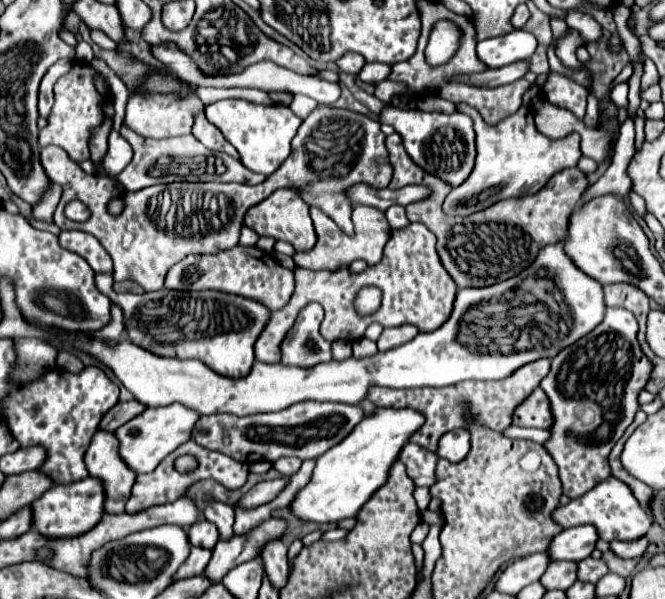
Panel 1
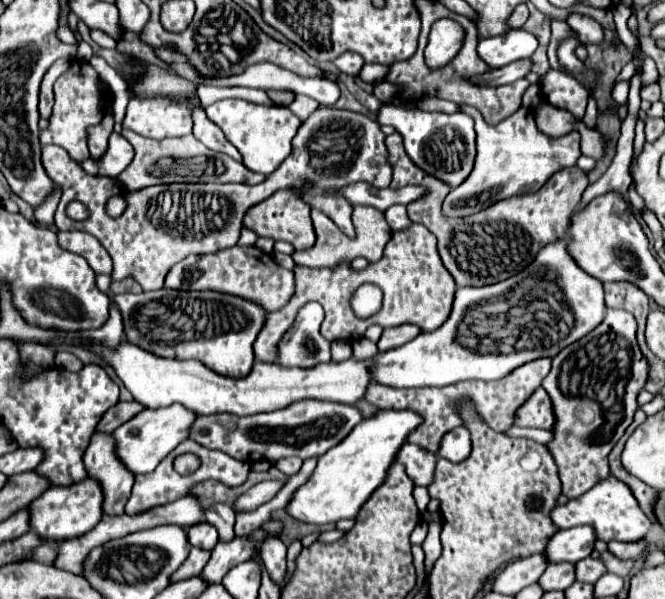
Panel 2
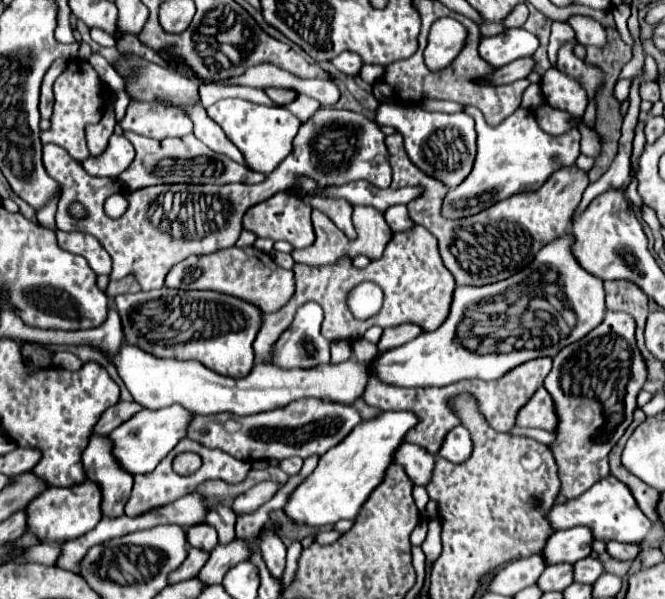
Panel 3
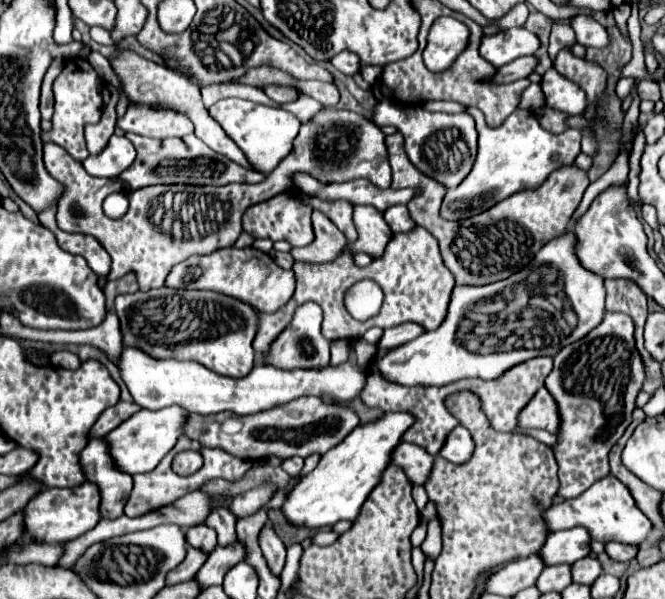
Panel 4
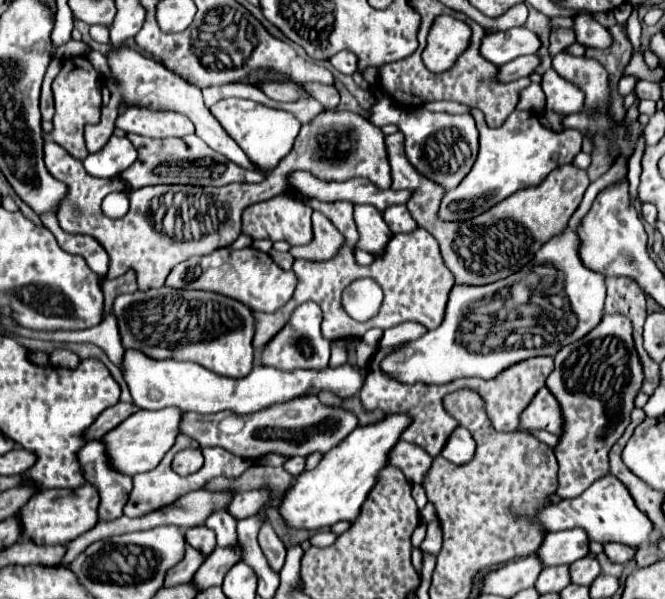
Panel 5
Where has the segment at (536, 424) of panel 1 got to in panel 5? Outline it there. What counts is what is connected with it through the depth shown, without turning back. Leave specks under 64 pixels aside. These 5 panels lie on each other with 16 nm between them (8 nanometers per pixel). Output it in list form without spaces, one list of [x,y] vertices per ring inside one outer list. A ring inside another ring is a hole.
[[[540,388],[526,410],[520,414],[522,428],[542,428],[552,434],[560,434],[562,416],[556,398],[548,392],[548,388]]]

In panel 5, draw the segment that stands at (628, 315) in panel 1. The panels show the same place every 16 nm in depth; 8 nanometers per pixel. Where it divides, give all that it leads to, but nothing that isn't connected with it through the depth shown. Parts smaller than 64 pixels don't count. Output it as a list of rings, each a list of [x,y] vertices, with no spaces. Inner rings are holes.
[[[606,314],[588,336],[564,346],[554,356],[554,370],[546,378],[546,388],[558,400],[564,420],[562,434],[554,446],[560,466],[558,496],[576,498],[610,472],[608,452],[630,424],[630,412],[642,382],[644,370],[634,348],[632,322],[624,314]]]

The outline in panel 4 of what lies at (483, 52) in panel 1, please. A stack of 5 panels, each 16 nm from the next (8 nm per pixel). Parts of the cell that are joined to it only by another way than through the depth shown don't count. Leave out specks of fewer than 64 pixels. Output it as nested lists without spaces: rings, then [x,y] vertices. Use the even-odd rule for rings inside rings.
[[[512,28],[494,36],[484,36],[480,44],[480,56],[494,68],[500,68],[520,58],[520,54],[532,56],[538,50],[538,46],[540,42],[536,34],[528,32],[526,28]]]

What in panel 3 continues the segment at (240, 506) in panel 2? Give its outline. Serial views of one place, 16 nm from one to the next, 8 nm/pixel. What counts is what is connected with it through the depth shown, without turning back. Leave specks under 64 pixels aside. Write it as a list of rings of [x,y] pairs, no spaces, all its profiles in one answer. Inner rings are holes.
[[[260,482],[254,488],[250,488],[246,494],[238,496],[234,500],[234,504],[232,504],[232,510],[236,514],[240,514],[240,512],[252,512],[252,510],[260,508],[262,504],[266,504],[278,490],[280,490],[278,482]]]

